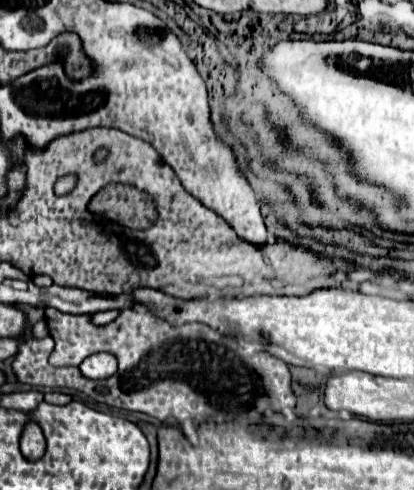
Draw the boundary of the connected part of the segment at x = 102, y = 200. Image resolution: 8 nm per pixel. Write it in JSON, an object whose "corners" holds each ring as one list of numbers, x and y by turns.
{"corners":[[110,183,102,187,90,199,88,211,130,229,148,229,156,221,154,199,146,191,124,183]]}

